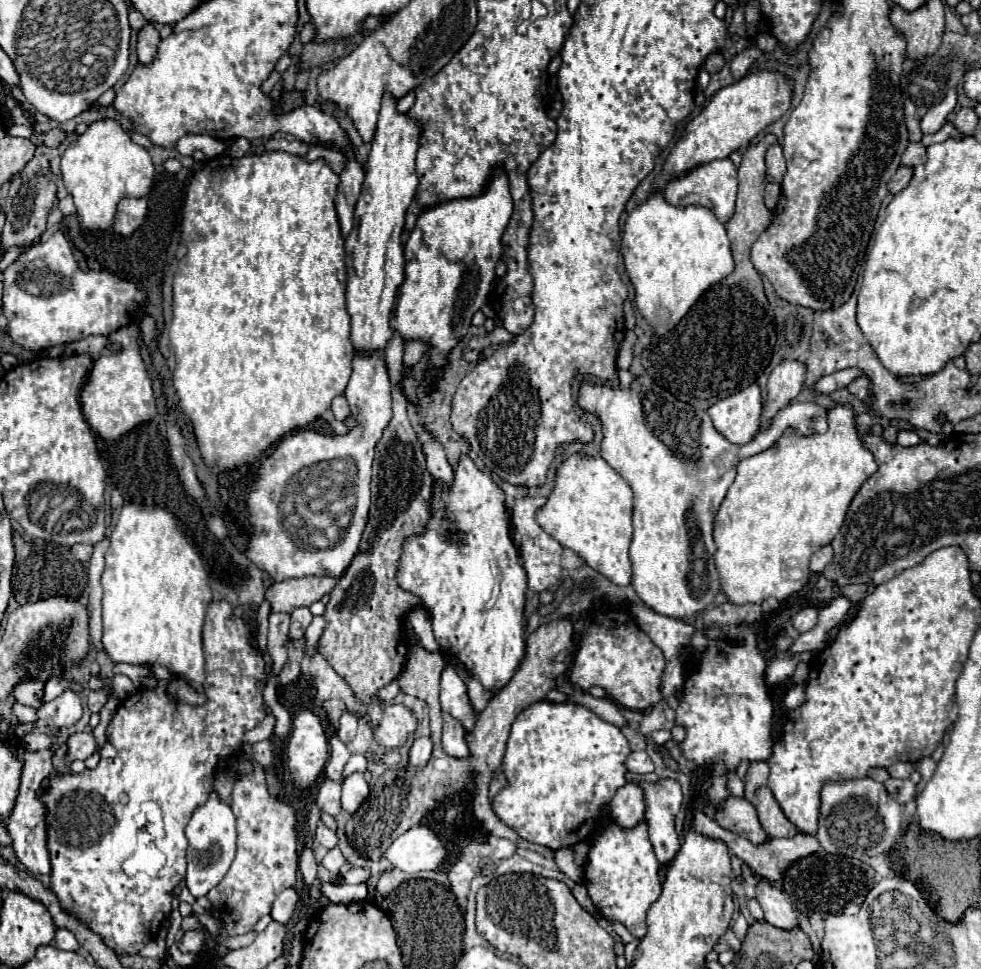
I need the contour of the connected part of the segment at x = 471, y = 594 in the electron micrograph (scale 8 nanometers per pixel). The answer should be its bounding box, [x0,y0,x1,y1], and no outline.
[397,453,527,693]

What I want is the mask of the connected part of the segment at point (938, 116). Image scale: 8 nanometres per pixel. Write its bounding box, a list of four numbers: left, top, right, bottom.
[921,89,957,133]

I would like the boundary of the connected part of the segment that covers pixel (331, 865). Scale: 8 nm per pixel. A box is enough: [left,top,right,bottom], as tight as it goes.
[321,847,345,873]

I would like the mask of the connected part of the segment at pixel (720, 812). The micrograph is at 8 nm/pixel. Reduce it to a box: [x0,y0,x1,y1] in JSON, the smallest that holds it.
[713,795,769,845]

